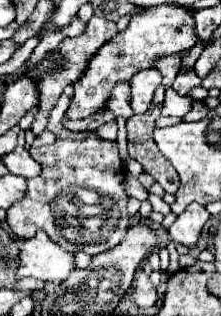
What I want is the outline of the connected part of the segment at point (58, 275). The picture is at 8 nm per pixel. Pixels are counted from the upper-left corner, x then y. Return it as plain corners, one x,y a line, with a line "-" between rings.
37,232
19,248
21,264
17,278
37,278
43,282
61,284
75,270
75,254
63,250
45,232

